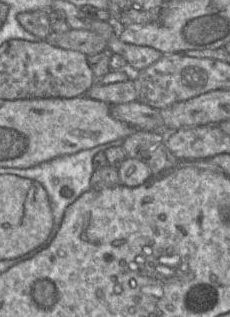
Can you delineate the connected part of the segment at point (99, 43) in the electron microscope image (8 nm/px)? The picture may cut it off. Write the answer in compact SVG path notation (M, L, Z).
M88 30L52 31L45 41L52 46L79 51L87 56L108 51L107 41L99 34Z

